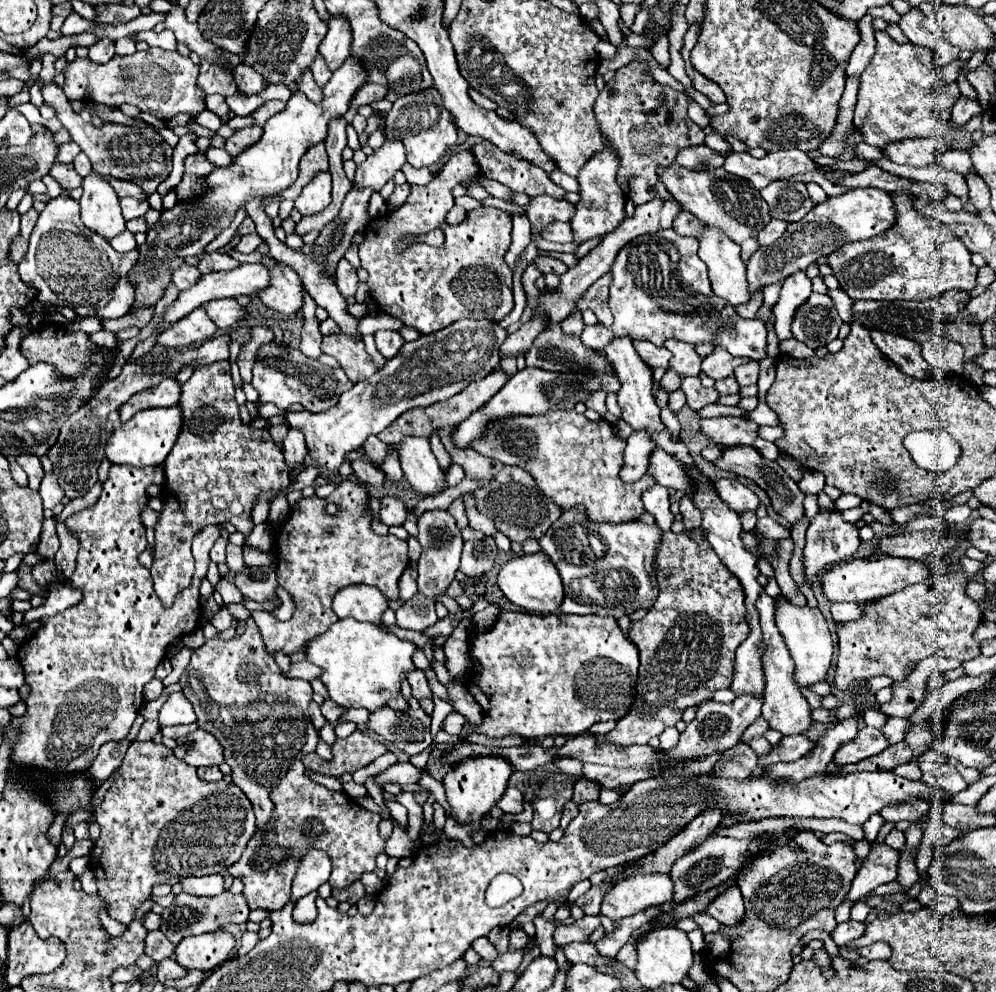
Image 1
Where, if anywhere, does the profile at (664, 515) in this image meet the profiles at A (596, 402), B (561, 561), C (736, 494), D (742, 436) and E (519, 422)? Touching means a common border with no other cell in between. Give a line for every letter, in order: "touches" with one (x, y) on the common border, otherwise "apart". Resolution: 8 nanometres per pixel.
A: apart
B: touches (659, 526)
C: apart
D: apart
E: touches (643, 494)

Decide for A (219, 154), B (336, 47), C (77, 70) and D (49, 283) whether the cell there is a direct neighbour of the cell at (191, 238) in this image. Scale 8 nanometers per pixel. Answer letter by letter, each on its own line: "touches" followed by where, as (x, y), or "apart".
A: touches (225, 165)
B: touches (342, 63)
C: apart
D: touches (129, 280)

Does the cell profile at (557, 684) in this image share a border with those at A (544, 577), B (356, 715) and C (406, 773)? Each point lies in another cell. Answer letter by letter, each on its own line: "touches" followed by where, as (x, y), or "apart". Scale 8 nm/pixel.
A: touches (541, 613)
B: apart
C: apart

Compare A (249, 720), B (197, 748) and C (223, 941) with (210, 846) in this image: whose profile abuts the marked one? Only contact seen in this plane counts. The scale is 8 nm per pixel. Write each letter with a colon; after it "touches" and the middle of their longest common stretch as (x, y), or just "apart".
A: touches (247, 799)
B: touches (183, 760)
C: apart

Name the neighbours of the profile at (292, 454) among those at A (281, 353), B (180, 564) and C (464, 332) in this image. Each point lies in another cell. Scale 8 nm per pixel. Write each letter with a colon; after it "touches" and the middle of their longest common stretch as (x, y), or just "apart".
A: apart
B: touches (285, 464)
C: touches (302, 438)

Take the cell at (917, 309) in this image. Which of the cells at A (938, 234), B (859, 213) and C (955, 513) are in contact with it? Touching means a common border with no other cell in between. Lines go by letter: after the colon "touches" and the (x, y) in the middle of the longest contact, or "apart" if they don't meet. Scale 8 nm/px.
A: touches (912, 300)
B: apart
C: apart

